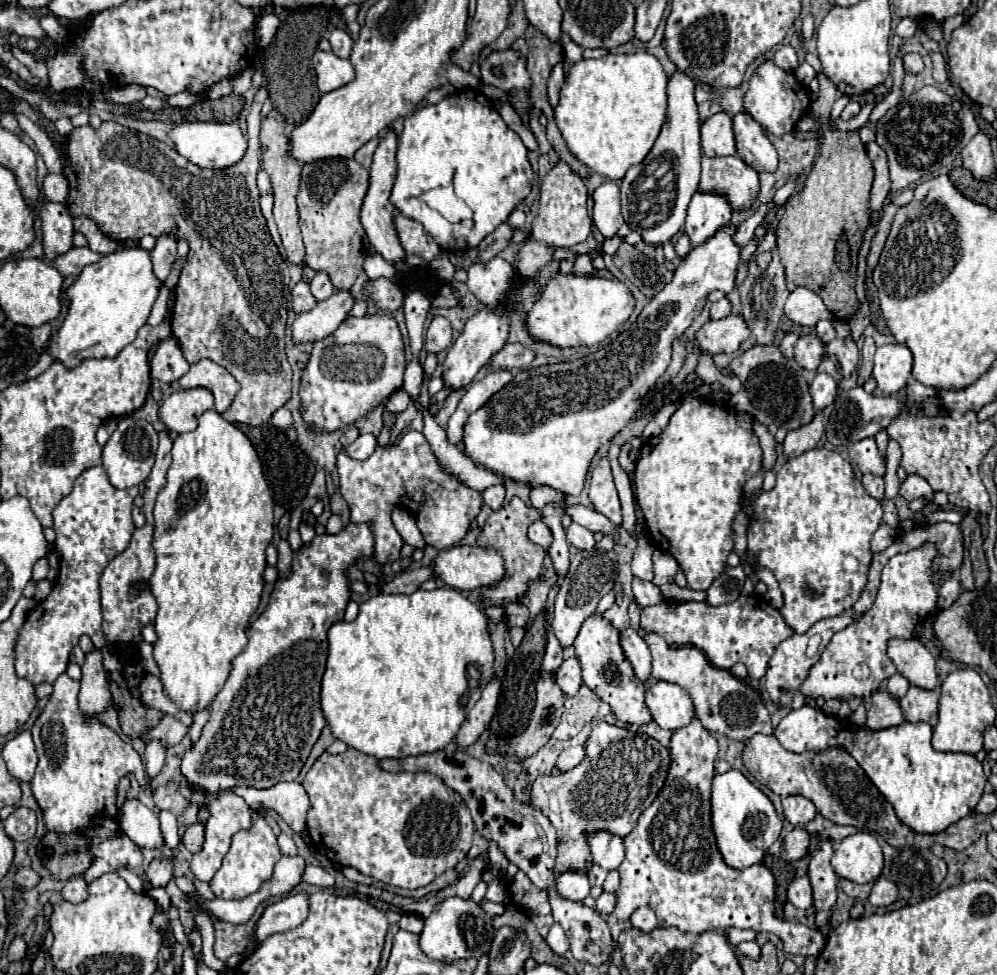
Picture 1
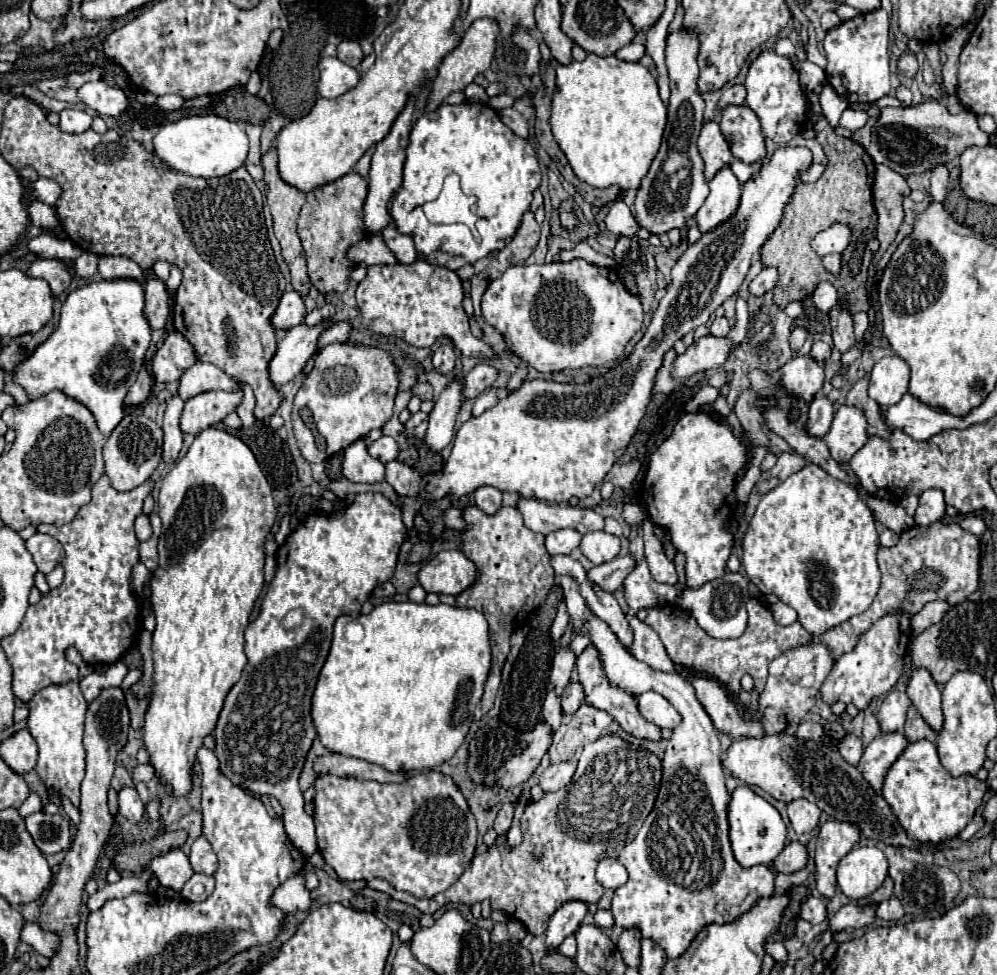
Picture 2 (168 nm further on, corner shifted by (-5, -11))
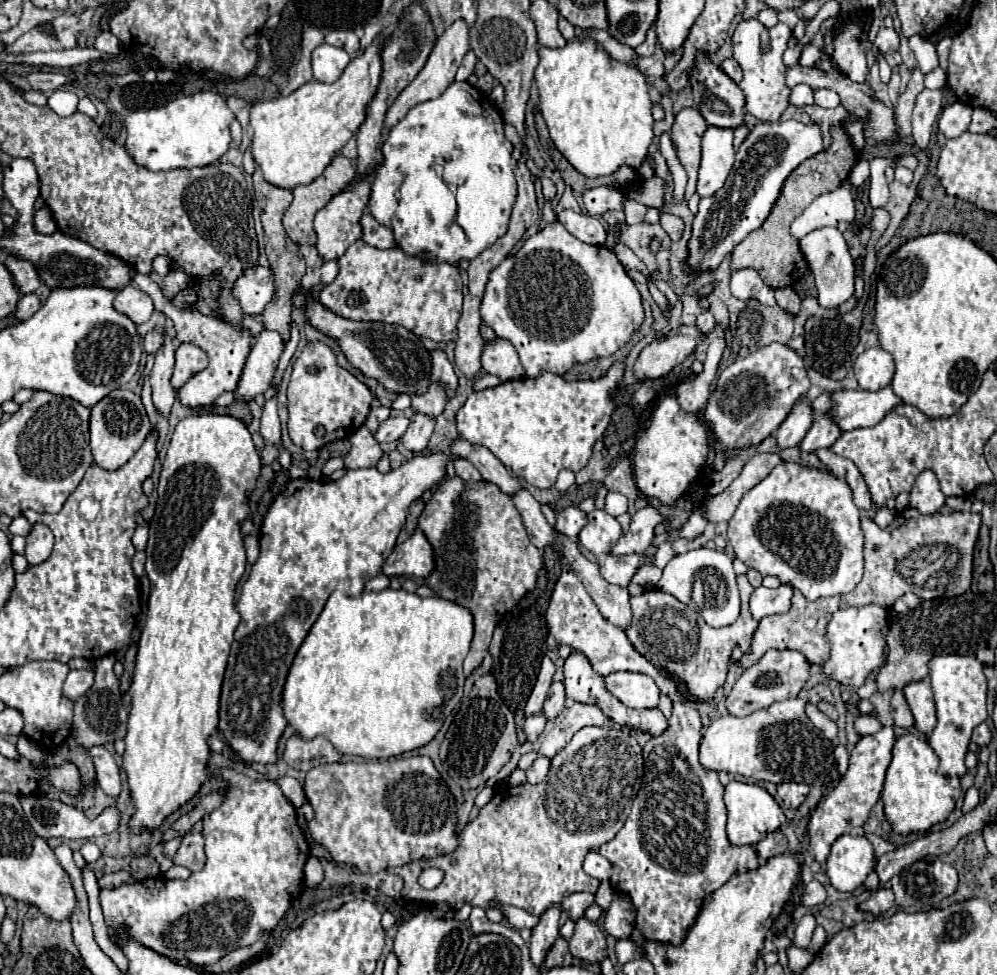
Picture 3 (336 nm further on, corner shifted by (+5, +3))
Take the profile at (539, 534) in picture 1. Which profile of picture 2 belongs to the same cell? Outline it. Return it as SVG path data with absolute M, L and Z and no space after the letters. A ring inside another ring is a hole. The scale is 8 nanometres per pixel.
M556 530L546 536L548 554L570 554L580 546L582 534L578 530Z

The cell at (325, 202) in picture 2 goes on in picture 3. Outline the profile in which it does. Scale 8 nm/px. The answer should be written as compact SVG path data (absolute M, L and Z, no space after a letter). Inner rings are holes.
M336 154L334 160L330 162L330 166L310 184L306 186L296 186L292 192L294 192L294 200L290 204L290 208L286 210L284 214L284 228L288 232L288 236L298 244L306 244L306 246L316 246L316 232L314 232L314 216L318 210L322 210L336 194L344 192L346 186L350 186L356 178L356 168L352 164L350 158L342 156L342 154Z

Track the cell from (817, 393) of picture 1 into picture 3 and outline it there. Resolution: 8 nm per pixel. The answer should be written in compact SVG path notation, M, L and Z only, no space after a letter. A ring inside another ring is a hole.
M800 398L792 412L788 414L788 418L780 424L780 428L776 430L776 440L780 448L790 448L790 446L798 446L802 442L802 438L806 436L806 432L810 430L814 420L814 412L812 406L806 398Z

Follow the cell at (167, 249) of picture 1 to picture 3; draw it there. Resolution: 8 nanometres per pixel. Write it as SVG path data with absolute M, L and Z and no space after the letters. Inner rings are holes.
M132 284L124 286L124 290L118 292L118 296L114 298L114 308L118 312L126 314L136 324L148 322L150 316L152 316L152 312L154 312L152 298L148 294L144 294L140 288L132 286Z

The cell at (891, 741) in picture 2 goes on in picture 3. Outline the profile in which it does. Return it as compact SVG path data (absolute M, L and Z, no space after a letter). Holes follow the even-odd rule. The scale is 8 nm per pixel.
M884 726L876 734L862 736L860 742L850 752L850 766L848 766L848 772L842 776L840 784L826 798L822 798L818 806L812 810L812 816L806 828L806 838L808 838L808 850L818 864L826 862L830 854L830 846L834 844L838 836L852 832L854 828L862 826L868 820L870 810L878 802L880 792L882 792L884 774L892 760L894 740L896 736L894 736L892 726Z

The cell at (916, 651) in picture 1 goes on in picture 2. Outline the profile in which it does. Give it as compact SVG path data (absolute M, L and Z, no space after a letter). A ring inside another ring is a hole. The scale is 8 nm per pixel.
M914 670L906 690L908 698L920 712L920 716L928 722L934 732L942 730L944 716L942 716L942 696L938 684L932 680L928 670Z

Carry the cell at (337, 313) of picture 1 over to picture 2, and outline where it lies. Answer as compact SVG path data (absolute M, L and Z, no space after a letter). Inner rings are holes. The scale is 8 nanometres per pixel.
M320 322L314 328L300 324L286 332L286 336L278 342L276 354L272 356L272 360L268 364L268 378L270 378L272 386L282 388L286 382L290 382L294 376L298 376L302 372L308 358L316 350L316 340L318 340L320 332L326 328L328 326L324 322Z

